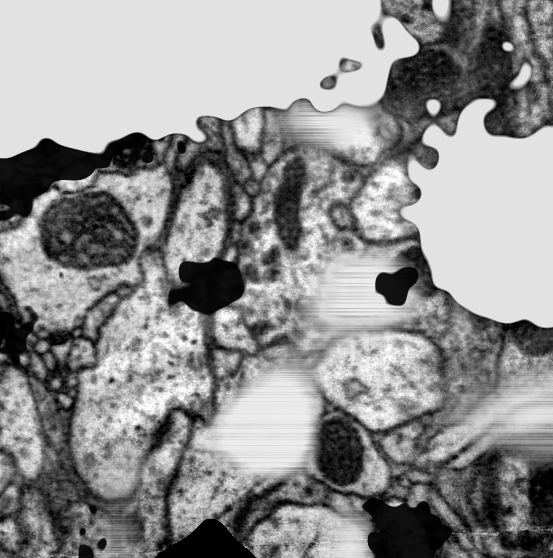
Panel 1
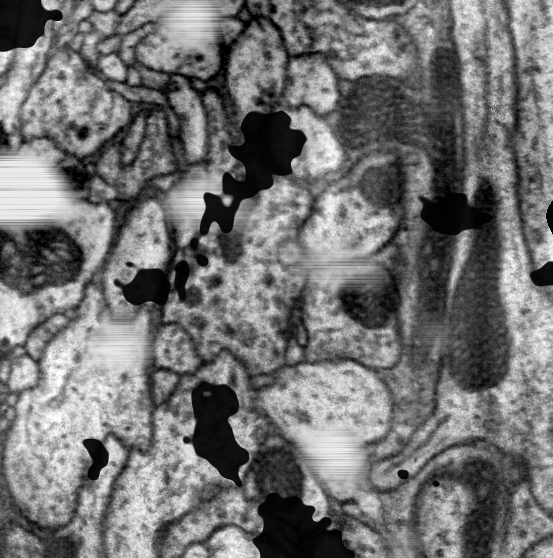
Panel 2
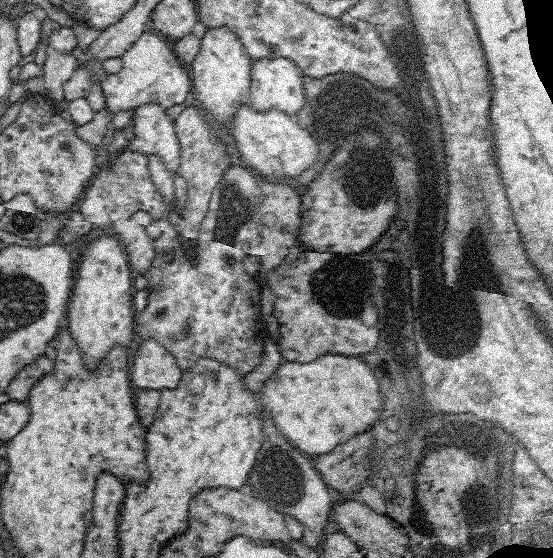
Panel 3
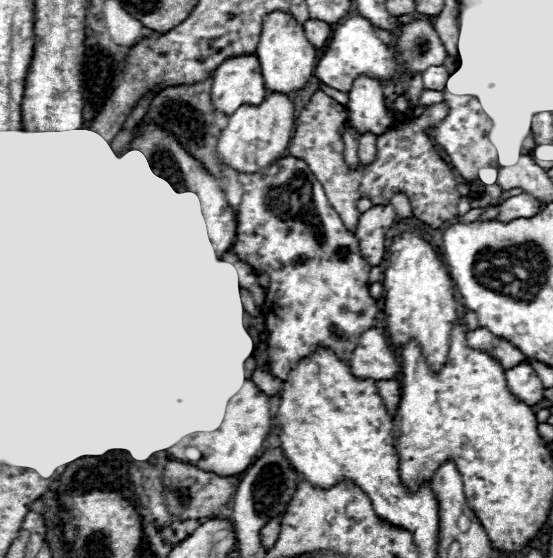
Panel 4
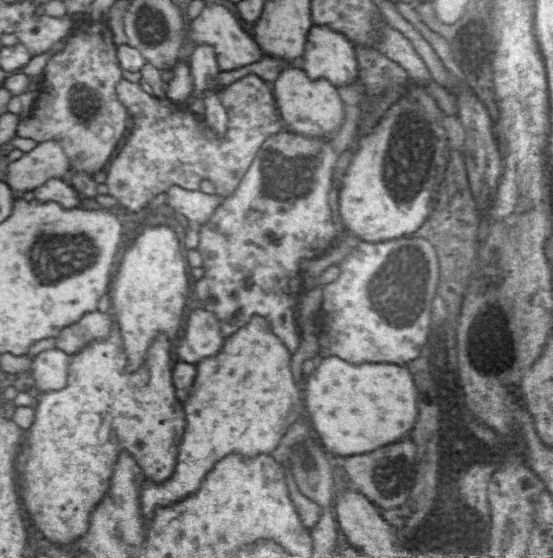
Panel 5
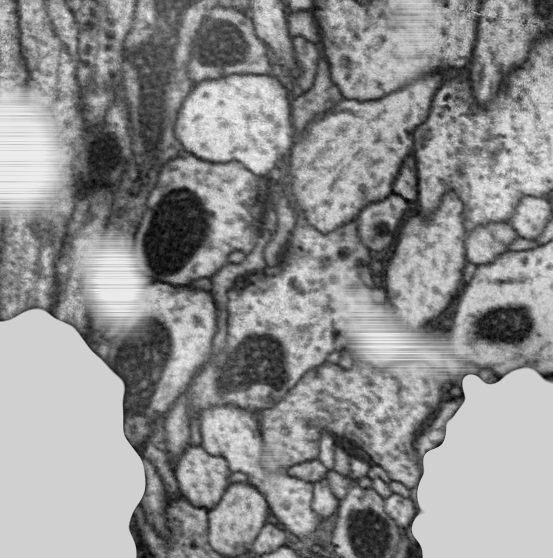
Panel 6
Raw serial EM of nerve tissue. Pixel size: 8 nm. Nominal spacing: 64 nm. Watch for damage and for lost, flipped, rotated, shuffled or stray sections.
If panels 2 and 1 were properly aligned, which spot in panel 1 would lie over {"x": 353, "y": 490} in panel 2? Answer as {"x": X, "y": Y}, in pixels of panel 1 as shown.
{"x": 418, "y": 461}

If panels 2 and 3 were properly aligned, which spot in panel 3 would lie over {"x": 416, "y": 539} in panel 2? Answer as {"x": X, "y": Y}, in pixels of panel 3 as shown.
{"x": 423, "y": 515}

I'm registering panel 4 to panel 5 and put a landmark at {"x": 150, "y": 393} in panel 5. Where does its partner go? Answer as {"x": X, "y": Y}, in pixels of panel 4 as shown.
{"x": 422, "y": 412}

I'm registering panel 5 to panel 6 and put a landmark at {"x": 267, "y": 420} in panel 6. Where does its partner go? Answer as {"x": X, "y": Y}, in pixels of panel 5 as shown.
{"x": 274, "y": 119}

